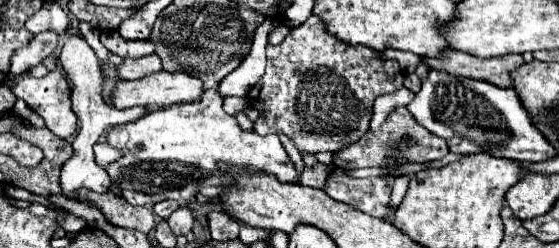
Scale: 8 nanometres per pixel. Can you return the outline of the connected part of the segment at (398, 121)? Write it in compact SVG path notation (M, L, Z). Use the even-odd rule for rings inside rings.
M406 107L394 109L386 123L382 123L380 131L366 131L366 135L352 143L350 147L336 151L332 163L336 167L344 169L358 169L358 167L388 167L396 163L426 163L426 161L440 161L448 153L446 141L442 137L436 137L434 133L426 131L422 125L414 121L414 117L406 111Z

